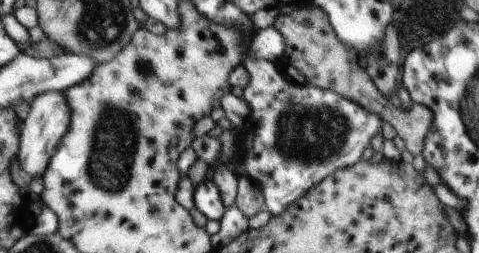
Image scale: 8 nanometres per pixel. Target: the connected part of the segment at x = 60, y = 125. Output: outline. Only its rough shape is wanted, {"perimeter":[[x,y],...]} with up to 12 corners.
{"perimeter":[[64,92],[41,94],[21,127],[27,181],[42,178],[70,130]]}

